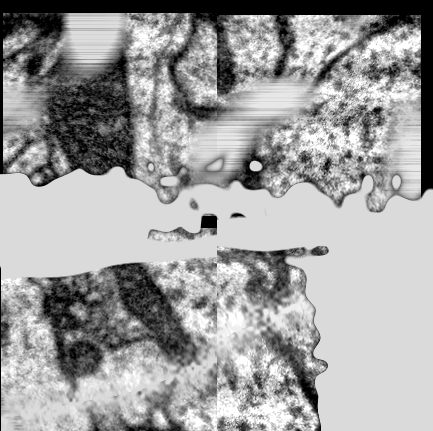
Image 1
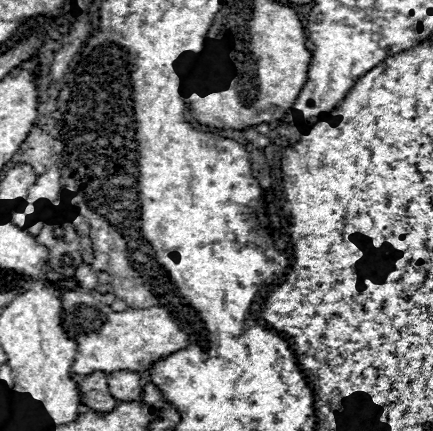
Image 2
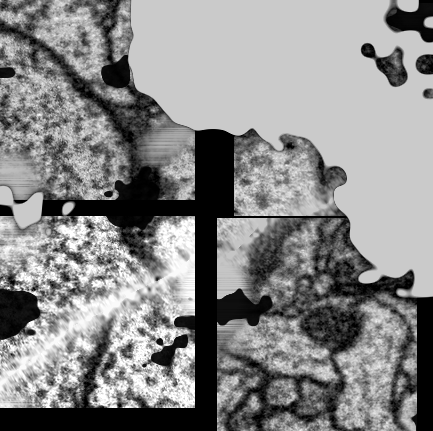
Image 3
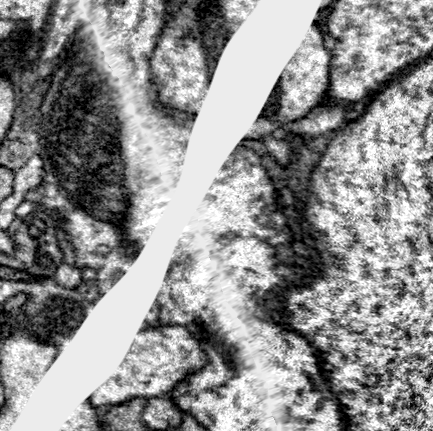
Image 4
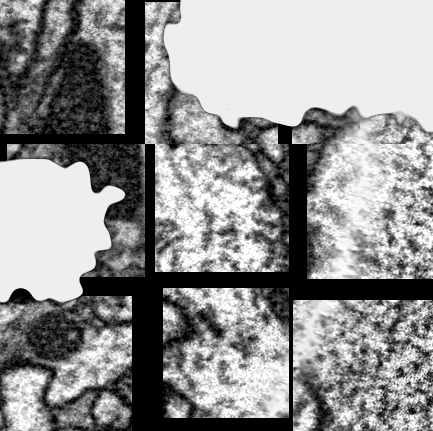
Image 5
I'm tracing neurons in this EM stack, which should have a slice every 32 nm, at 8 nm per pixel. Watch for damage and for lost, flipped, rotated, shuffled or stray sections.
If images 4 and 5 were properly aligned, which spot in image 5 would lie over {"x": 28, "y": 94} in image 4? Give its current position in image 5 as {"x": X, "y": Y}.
{"x": 21, "y": 97}

